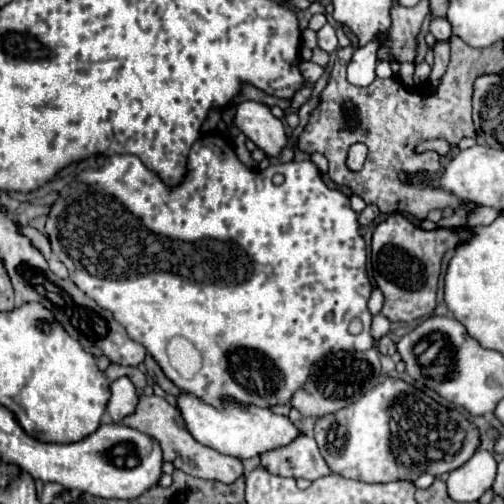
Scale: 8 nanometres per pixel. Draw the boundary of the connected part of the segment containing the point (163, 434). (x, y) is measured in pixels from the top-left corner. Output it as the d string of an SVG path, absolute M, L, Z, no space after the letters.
M139 394L139 402L133 414L123 418L123 424L129 428L137 428L143 434L153 436L163 450L163 460L171 462L177 470L183 470L189 476L197 476L197 478L205 478L205 480L219 480L225 484L235 482L241 474L243 474L243 464L239 462L239 458L233 456L225 456L213 448L207 448L203 444L199 444L185 428L183 420L177 420L177 408L171 406L167 400L159 398L159 396L145 396Z

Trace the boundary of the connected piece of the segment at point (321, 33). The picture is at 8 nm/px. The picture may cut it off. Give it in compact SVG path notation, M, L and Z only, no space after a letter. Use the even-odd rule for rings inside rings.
M325 24L321 30L317 30L317 46L325 52L333 52L337 48L337 36L331 24Z

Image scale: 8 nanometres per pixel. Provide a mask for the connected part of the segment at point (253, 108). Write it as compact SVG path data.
M245 100L237 106L231 136L237 134L245 134L255 142L255 146L265 150L267 156L277 156L287 144L283 122L271 114L267 104L253 100Z

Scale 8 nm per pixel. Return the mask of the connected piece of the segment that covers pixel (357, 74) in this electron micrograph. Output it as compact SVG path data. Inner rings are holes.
M377 40L355 50L349 66L347 66L347 80L355 86L369 86L375 80L375 62L377 62Z

